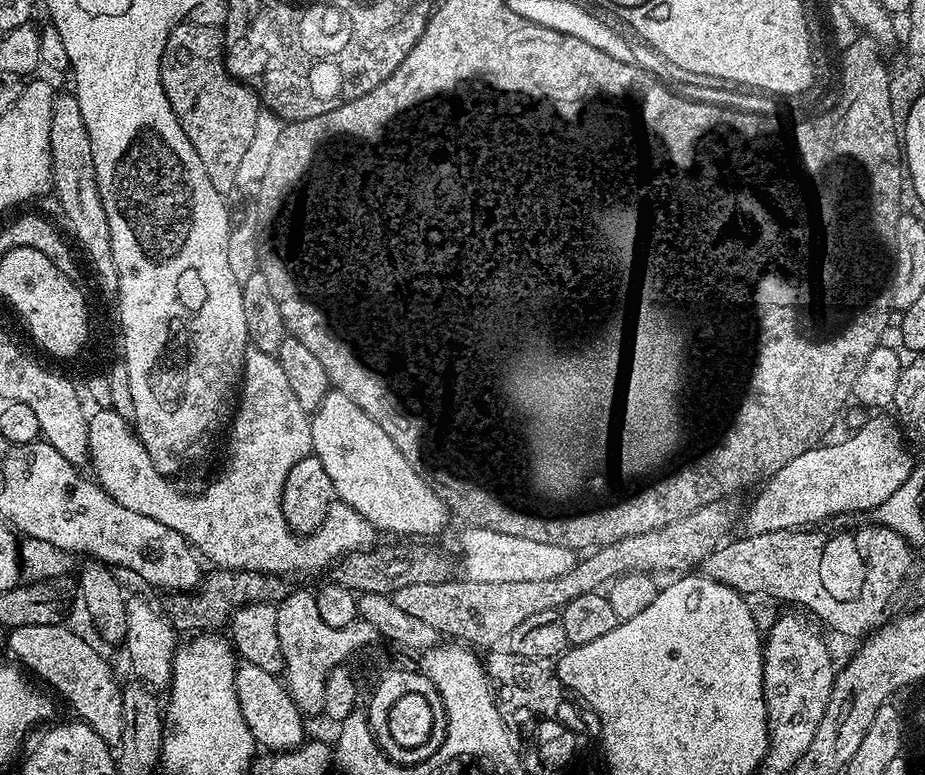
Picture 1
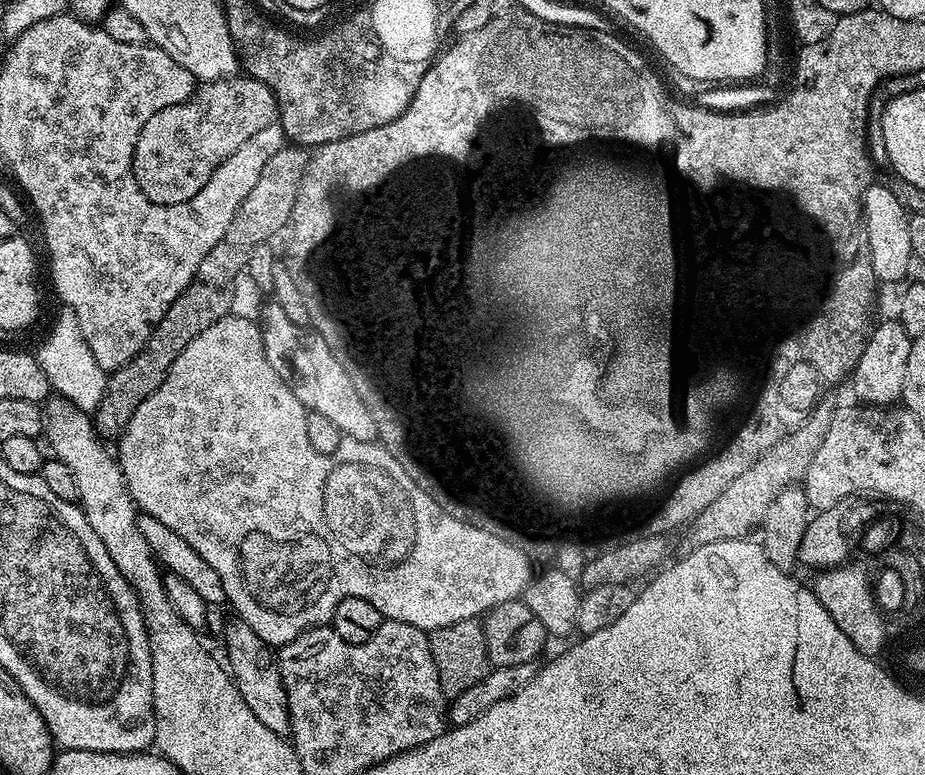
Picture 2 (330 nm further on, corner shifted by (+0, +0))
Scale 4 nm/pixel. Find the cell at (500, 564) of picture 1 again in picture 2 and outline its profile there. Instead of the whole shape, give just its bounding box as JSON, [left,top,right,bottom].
[118,314,534,646]

